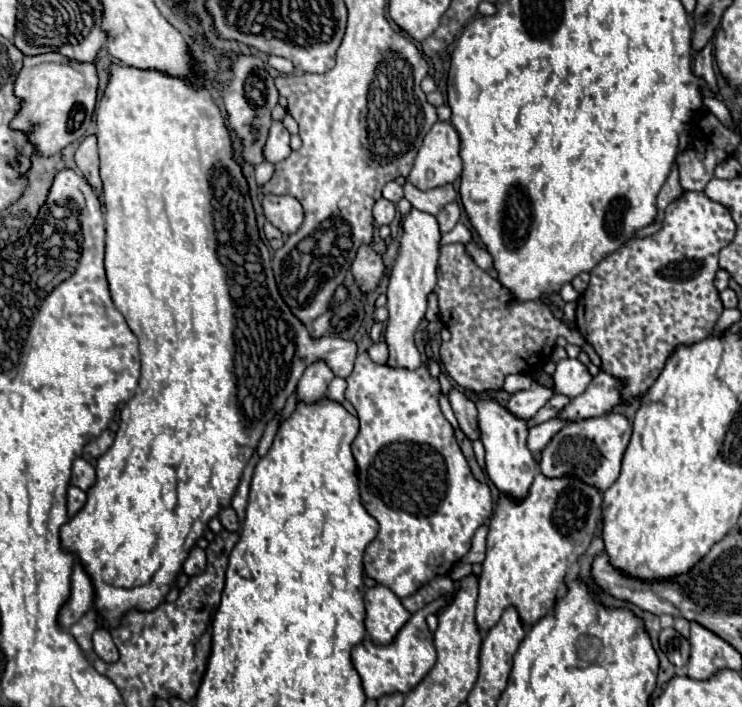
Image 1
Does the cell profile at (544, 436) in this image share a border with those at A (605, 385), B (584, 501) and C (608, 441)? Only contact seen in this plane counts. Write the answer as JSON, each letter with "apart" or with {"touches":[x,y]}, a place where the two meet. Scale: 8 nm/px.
{"A":{"touches":[561,419]},"B":"apart","C":{"touches":[550,439]}}

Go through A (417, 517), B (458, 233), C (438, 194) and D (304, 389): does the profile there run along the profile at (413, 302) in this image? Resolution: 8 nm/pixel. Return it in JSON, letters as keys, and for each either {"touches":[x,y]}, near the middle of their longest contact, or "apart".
{"A":{"touches":[403,367]},"B":{"touches":[439,240]},"C":{"touches":[424,211]},"D":"apart"}

